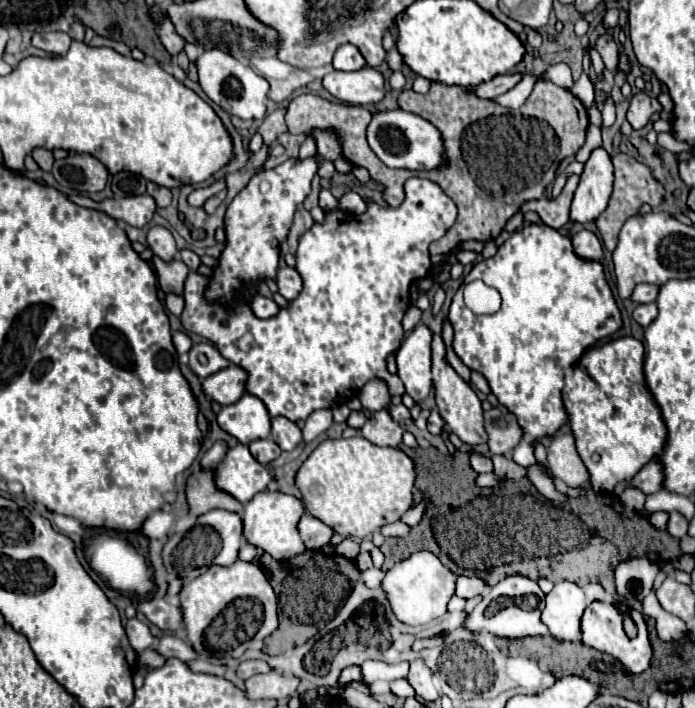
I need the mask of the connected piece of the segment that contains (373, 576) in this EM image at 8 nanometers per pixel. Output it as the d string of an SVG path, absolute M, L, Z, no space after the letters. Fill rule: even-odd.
M371 567L371 569L367 569L367 571L363 571L363 573L361 573L361 581L363 581L367 587L377 587L377 585L381 583L383 575L385 575L385 573L383 573L381 569Z

